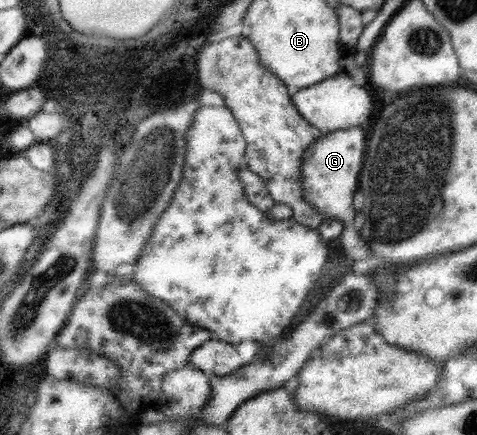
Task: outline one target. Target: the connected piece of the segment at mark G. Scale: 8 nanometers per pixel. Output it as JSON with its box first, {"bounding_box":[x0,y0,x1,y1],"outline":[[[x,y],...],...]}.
{"bounding_box":[302,126,373,262],"outline":[[[351,126],[350,128],[342,128],[323,133],[318,139],[314,140],[310,148],[306,149],[302,159],[302,183],[303,197],[306,202],[309,202],[314,208],[317,208],[321,213],[324,213],[326,218],[335,216],[342,222],[343,231],[341,232],[340,244],[344,248],[344,252],[354,258],[352,262],[360,260],[368,260],[373,256],[369,242],[359,233],[360,227],[356,227],[357,211],[353,207],[353,198],[355,197],[358,188],[358,180],[360,178],[360,166],[362,166],[362,156],[364,156],[364,146],[366,146],[366,136],[360,126]]]}

